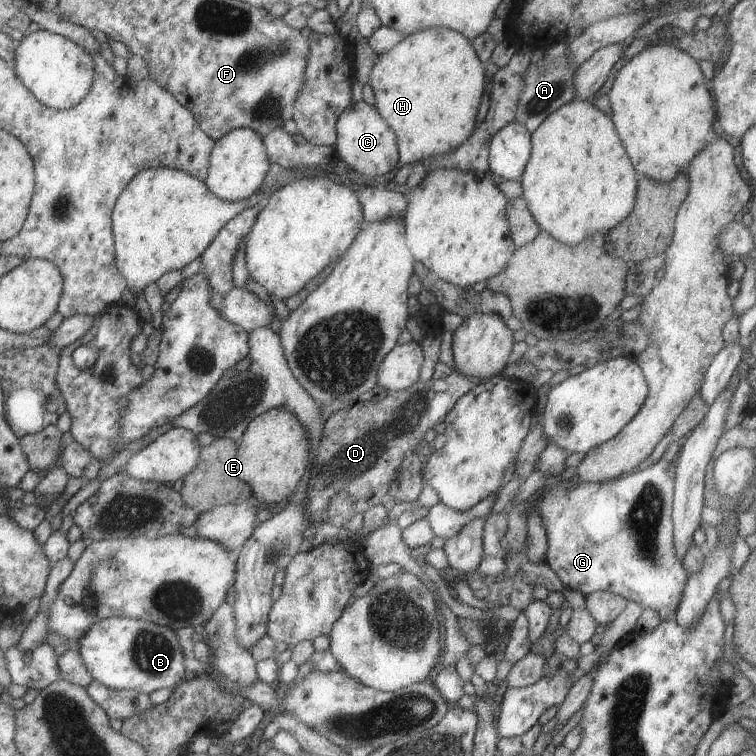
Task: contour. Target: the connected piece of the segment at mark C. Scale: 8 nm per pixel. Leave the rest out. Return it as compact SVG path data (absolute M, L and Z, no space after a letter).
M363 100L353 101L337 117L335 130L336 143L333 146L335 157L347 164L350 169L366 177L373 177L397 168L399 158L395 134L379 116L374 106L369 106Z

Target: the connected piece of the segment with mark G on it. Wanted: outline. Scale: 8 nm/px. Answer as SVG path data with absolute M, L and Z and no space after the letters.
M661 458L649 467L617 480L577 482L571 486L569 480L563 480L554 489L536 490L539 496L533 493L524 503L526 512L529 512L529 506L537 502L537 512L540 512L543 522L547 537L544 570L553 570L563 586L579 590L584 597L595 591L607 591L623 597L625 601L651 608L657 612L660 622L674 620L688 574L682 561L675 558L671 542L673 472L675 464Z

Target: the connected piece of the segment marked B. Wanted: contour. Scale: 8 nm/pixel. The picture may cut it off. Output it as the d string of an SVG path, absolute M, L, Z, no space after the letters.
M113 616L97 620L89 626L89 630L77 640L75 648L89 672L92 680L99 682L111 690L134 690L149 694L160 688L173 688L183 680L185 664L183 654L177 642L175 631L147 620L129 618L128 616Z

